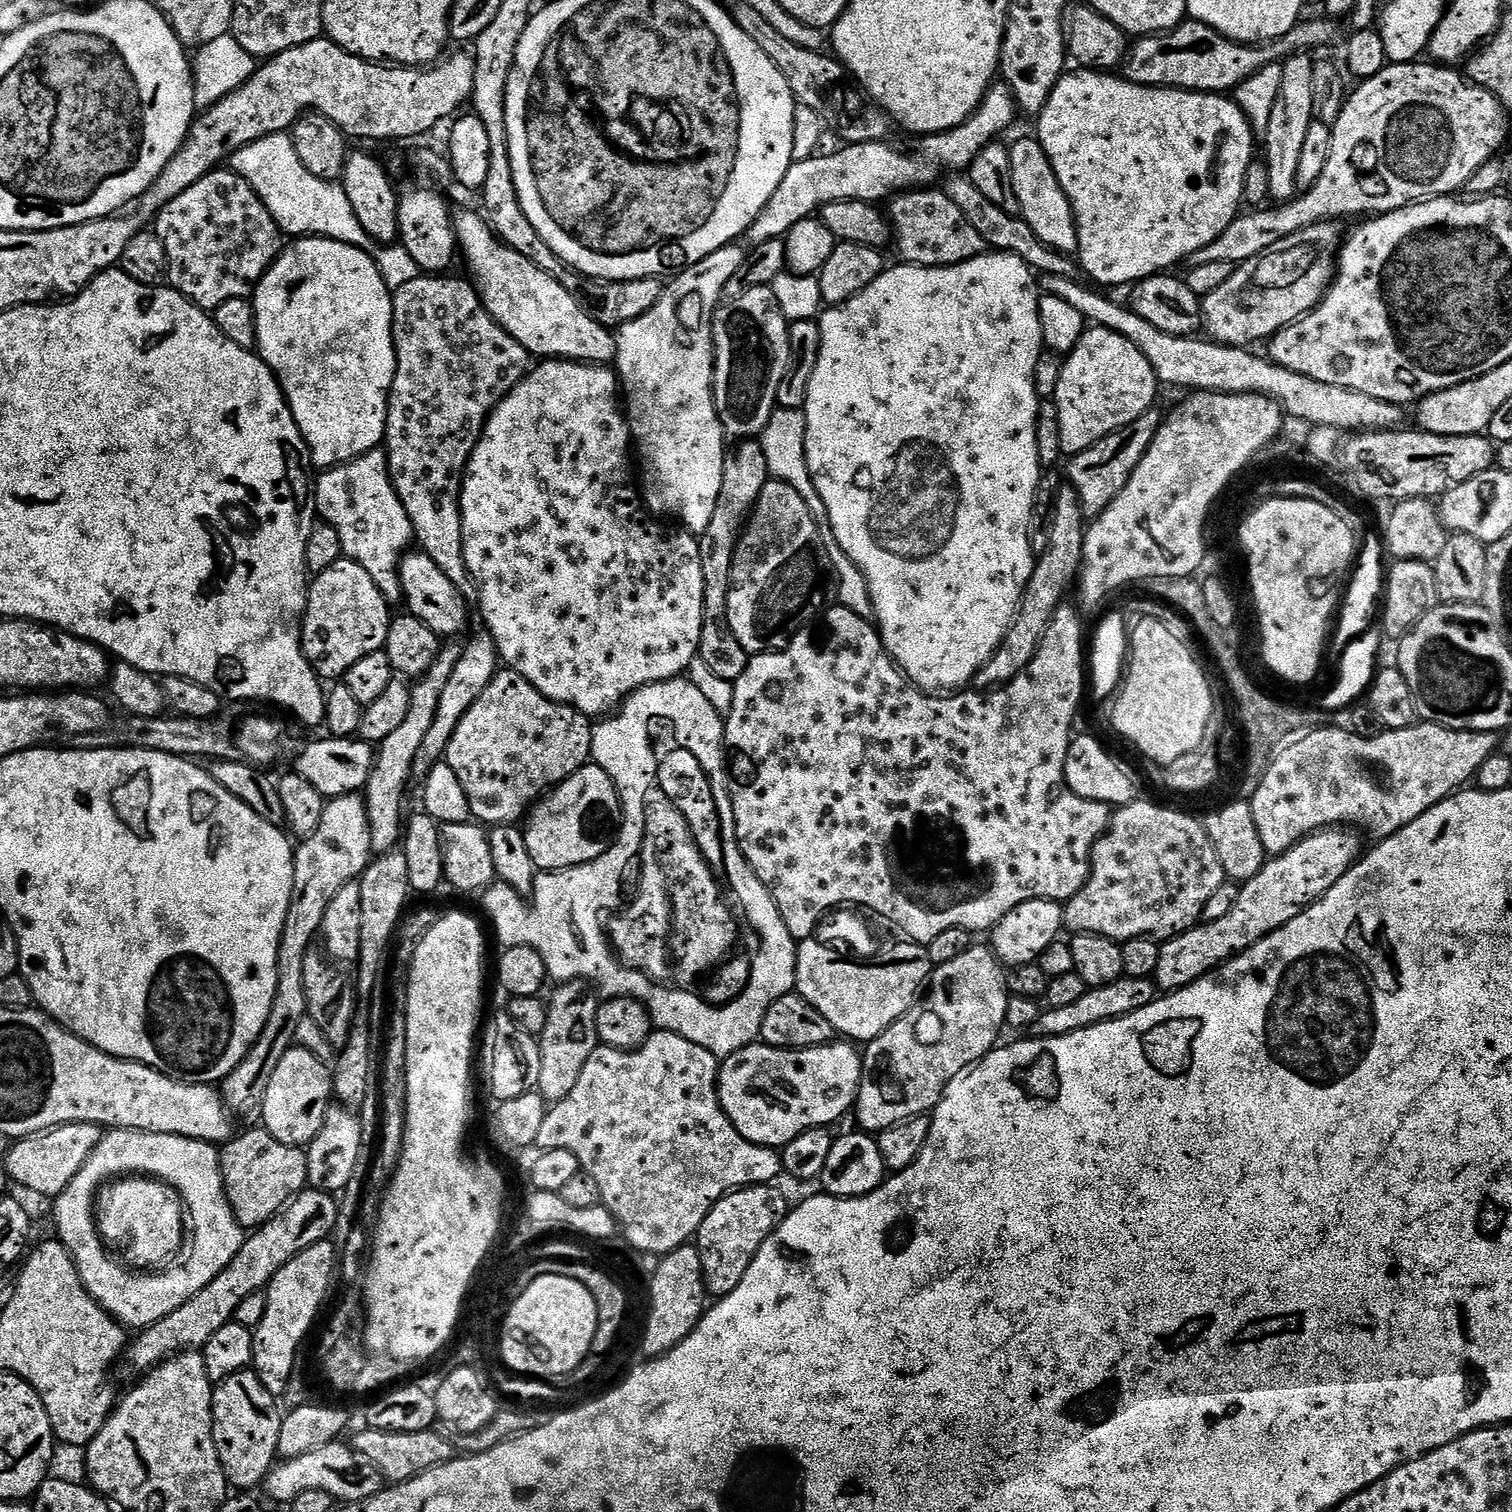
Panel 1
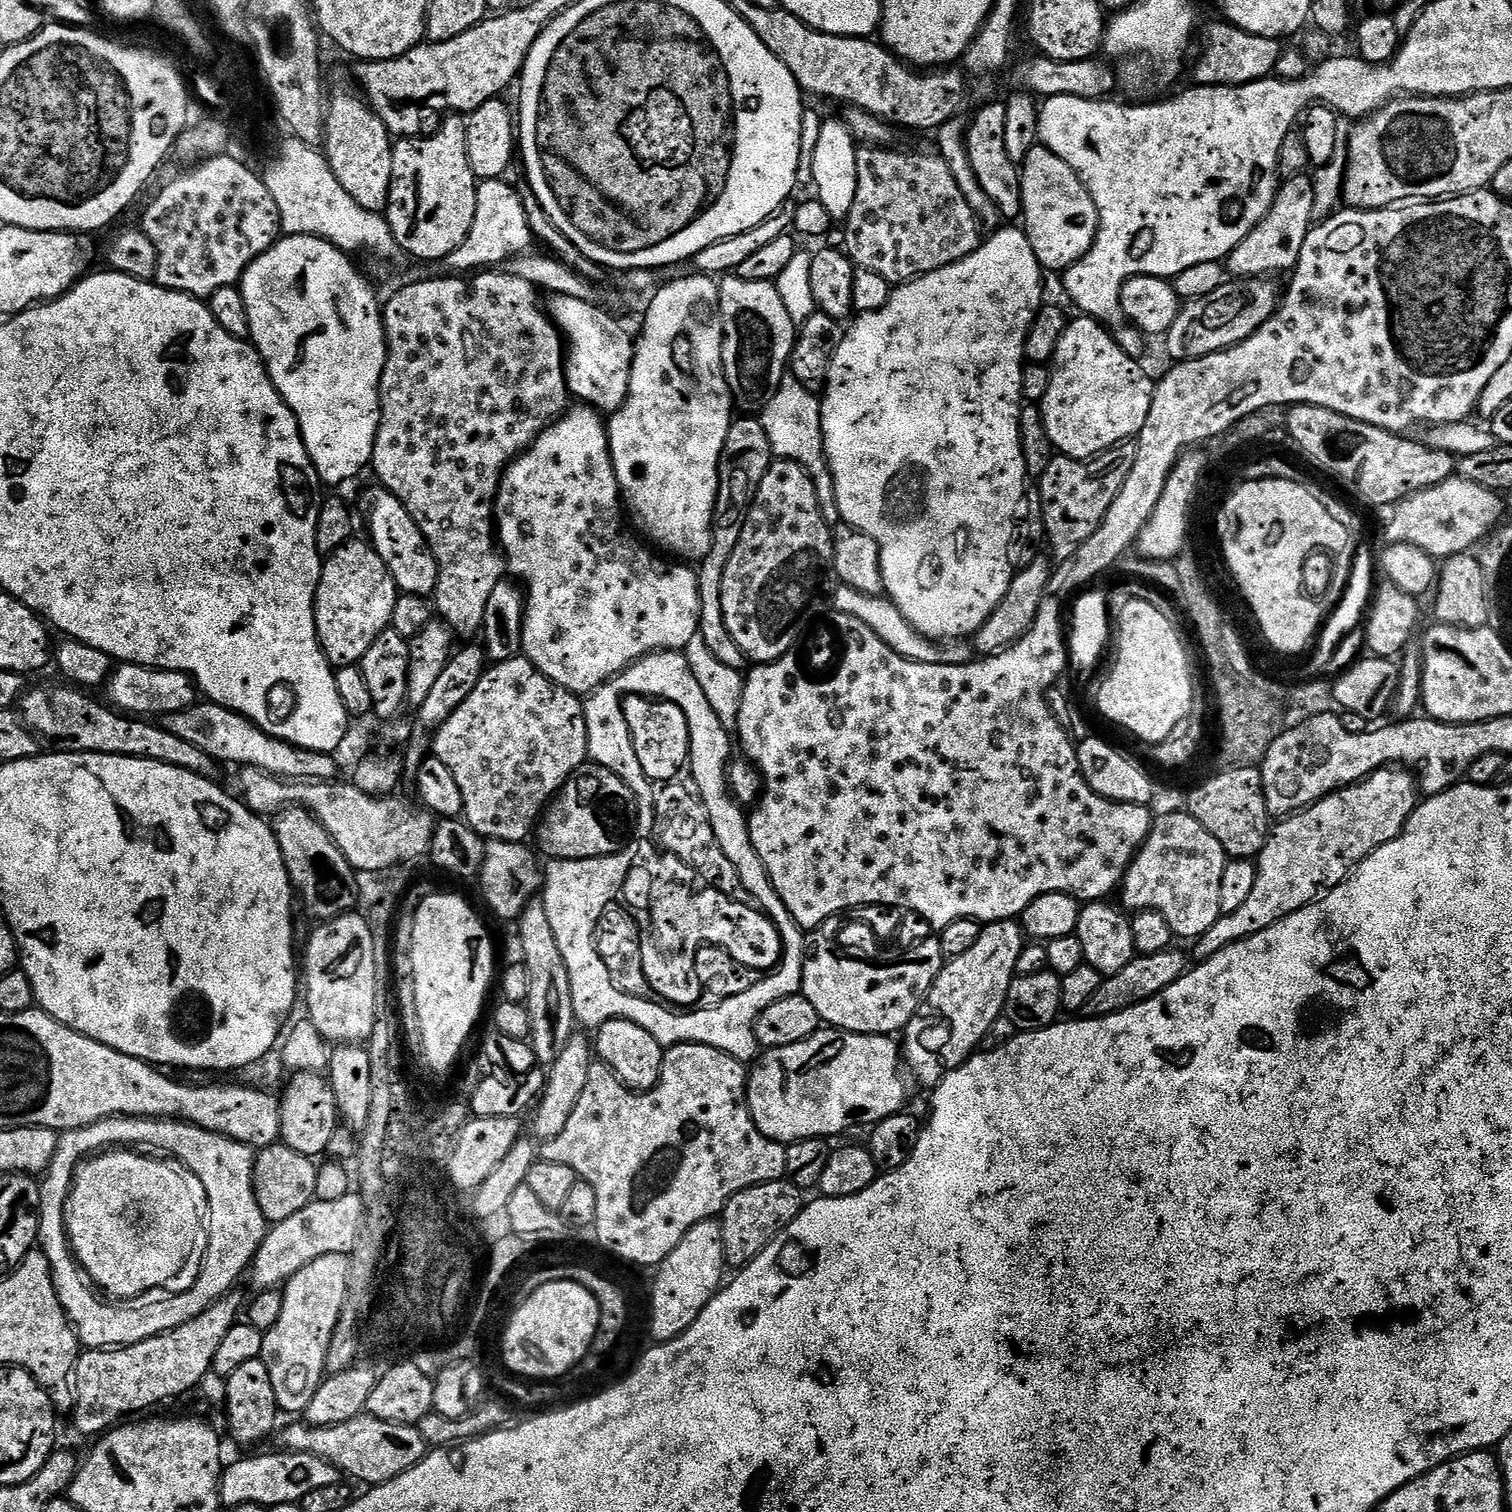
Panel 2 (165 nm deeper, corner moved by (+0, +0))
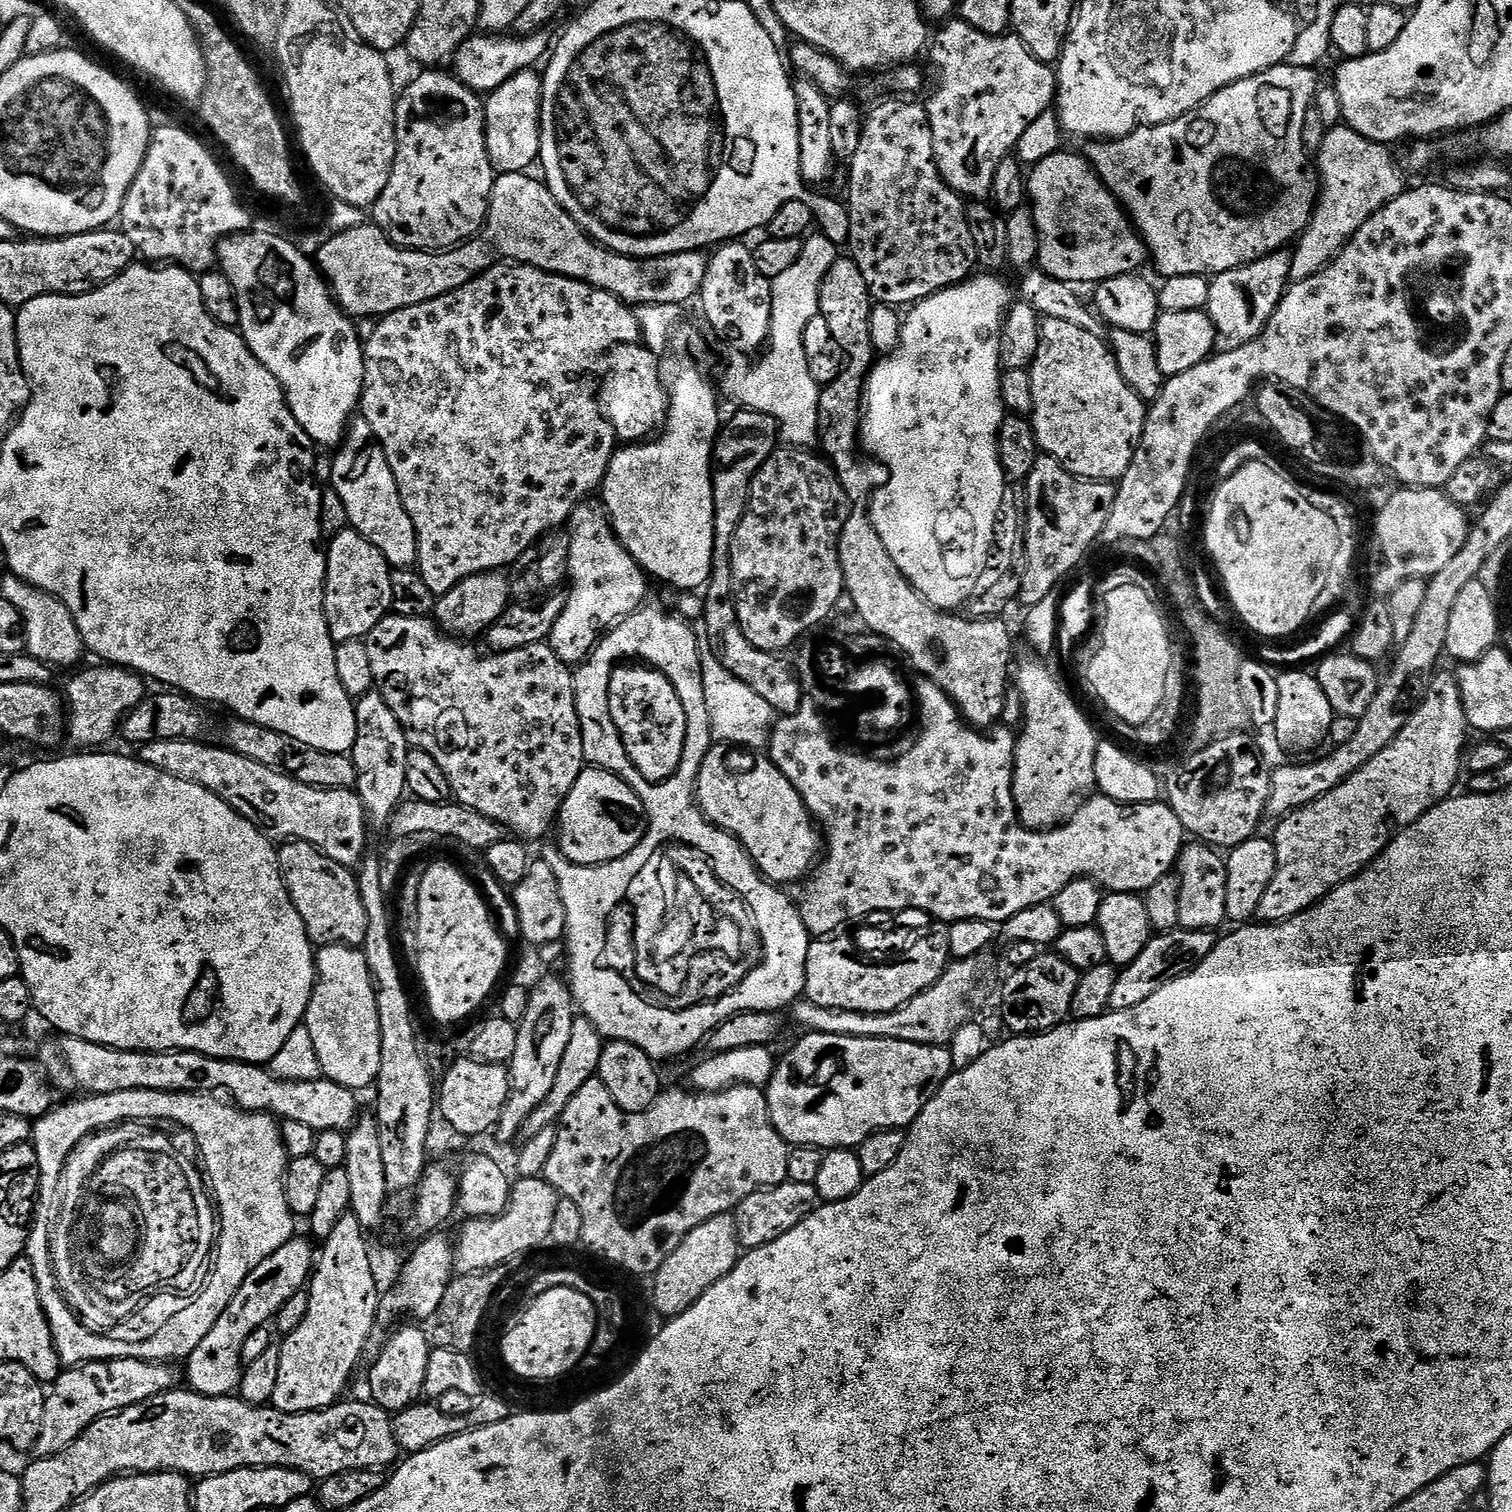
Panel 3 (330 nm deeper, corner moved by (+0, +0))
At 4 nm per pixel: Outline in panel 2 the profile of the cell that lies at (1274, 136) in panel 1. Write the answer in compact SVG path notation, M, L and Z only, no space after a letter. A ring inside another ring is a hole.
M1307 175L1285 179L1276 191L1266 218L1262 218L1226 258L1227 271L1231 275L1233 272L1236 278L1268 278L1276 274L1272 272L1291 273L1302 254L1302 242L1306 242L1306 234L1314 227L1315 189L1315 183Z

